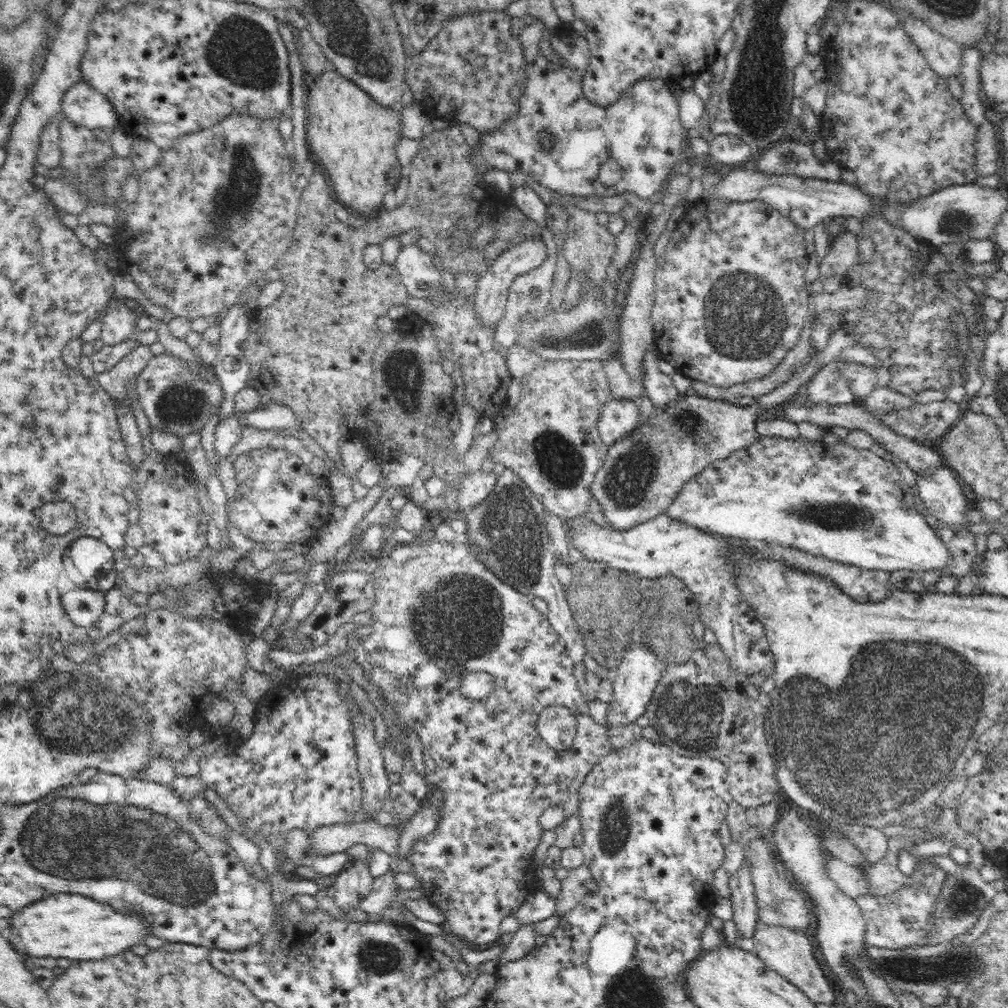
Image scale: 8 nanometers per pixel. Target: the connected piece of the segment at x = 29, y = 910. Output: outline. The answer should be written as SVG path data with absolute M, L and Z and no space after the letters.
M56 893L24 906L9 918L9 931L6 933L14 950L24 951L28 957L52 956L56 959L69 958L72 961L100 960L122 954L138 944L143 944L144 938L150 934L152 931L148 929L148 921L138 913L116 912L108 903L98 902L86 895L76 893Z

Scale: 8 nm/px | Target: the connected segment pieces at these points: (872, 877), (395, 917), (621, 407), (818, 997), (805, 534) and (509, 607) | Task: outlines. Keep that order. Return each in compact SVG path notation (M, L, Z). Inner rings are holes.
M890 844L885 856L865 869L869 894L884 896L906 886L916 886L914 877L903 874L898 868L898 853L898 848Z
M389 868L386 874L374 878L370 894L360 902L360 909L370 915L370 918L389 920L402 926L403 914L400 905L400 894L396 885L396 869Z
M613 398L604 404L598 416L598 432L609 447L616 440L630 436L630 432L634 432L640 424L638 402L630 399Z
M758 924L754 936L754 952L762 959L764 965L774 969L790 983L795 984L814 1004L833 1006L836 998L835 985L826 980L820 964L814 957L814 948L804 932L794 932L783 926L767 926Z
M764 436L758 438L758 442L750 444L746 448L735 450L728 458L709 464L701 473L690 478L681 492L668 508L666 515L674 518L674 520L684 521L687 525L698 527L704 532L710 533L718 537L728 537L732 539L750 540L750 538L778 543L780 545L798 548L814 555L824 555L824 557L840 562L848 563L862 567L862 569L870 570L886 570L892 572L898 569L912 570L916 574L924 575L929 570L941 570L942 574L946 574L950 555L945 543L937 535L937 531L933 530L926 522L922 513L916 509L914 498L916 490L908 486L899 473L899 468L892 462L886 460L870 451L870 449L857 449L847 442L831 438L824 440L808 440L806 438L782 438L781 436Z
M433 537L430 542L420 542L420 544L412 544L412 546L402 544L402 546L394 548L388 556L390 558L382 558L380 566L374 572L374 576L376 576L376 604L368 611L371 614L372 626L361 631L359 641L353 646L357 653L355 660L363 667L364 674L372 681L370 682L372 688L375 688L383 696L388 704L388 709L392 708L398 712L400 722L406 727L406 734L408 732L418 734L423 745L426 784L431 784L444 793L436 829L423 840L416 842L410 848L410 854L403 859L408 860L412 865L410 872L420 882L418 887L424 893L422 897L430 899L444 912L447 931L453 936L457 936L460 941L467 943L471 948L475 946L484 948L501 936L499 934L500 922L506 916L514 915L527 899L526 896L528 896L530 888L528 888L528 882L526 882L526 866L533 864L530 856L534 854L534 850L540 844L540 838L545 832L540 825L539 818L546 808L558 803L558 798L560 798L560 784L558 784L560 774L568 774L568 772L576 774L574 780L576 780L576 790L579 790L584 780L586 780L588 772L592 771L610 754L613 746L608 741L608 728L599 726L592 720L592 762L582 762L580 764L576 760L574 762L576 766L572 766L570 770L568 768L558 768L558 762L562 762L562 758L558 756L559 752L551 748L537 731L538 714L541 714L547 706L568 704L566 702L568 696L582 696L574 677L574 664L570 660L559 634L550 625L546 611L539 612L534 607L533 598L520 593L520 591L500 579L494 571L488 569L488 565L480 561L476 545L472 545L472 543L468 543L462 538L453 542L444 542ZM478 670L488 672L496 680L496 690L490 692L488 700L483 699L480 702L470 700L468 696L464 696L461 686L464 674L478 672Z

